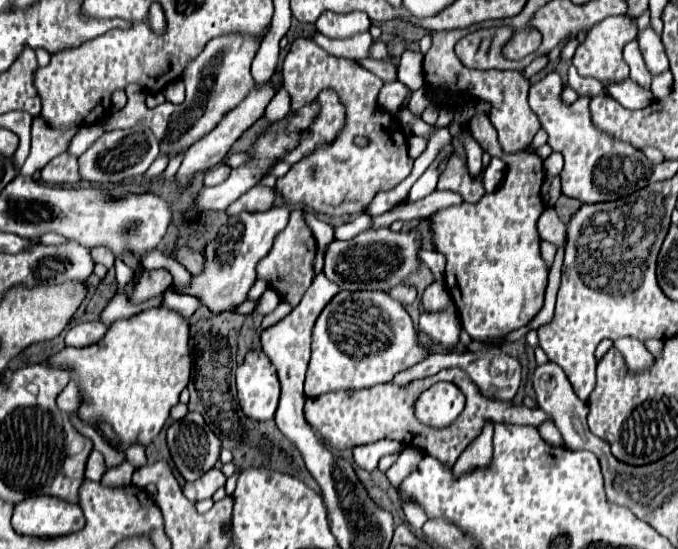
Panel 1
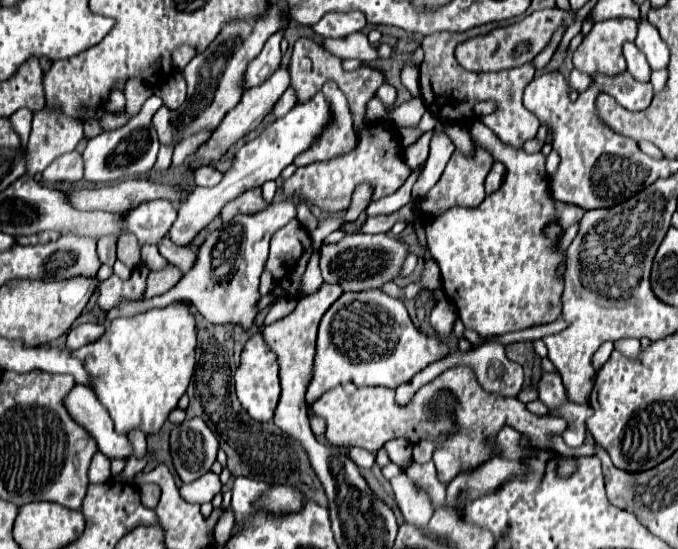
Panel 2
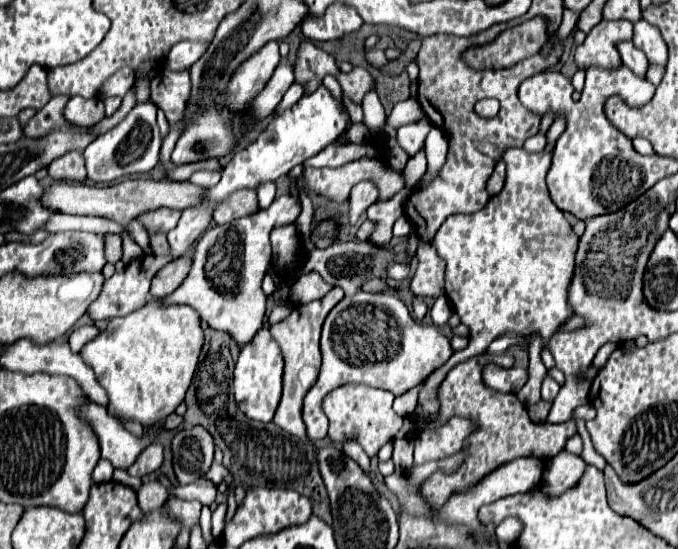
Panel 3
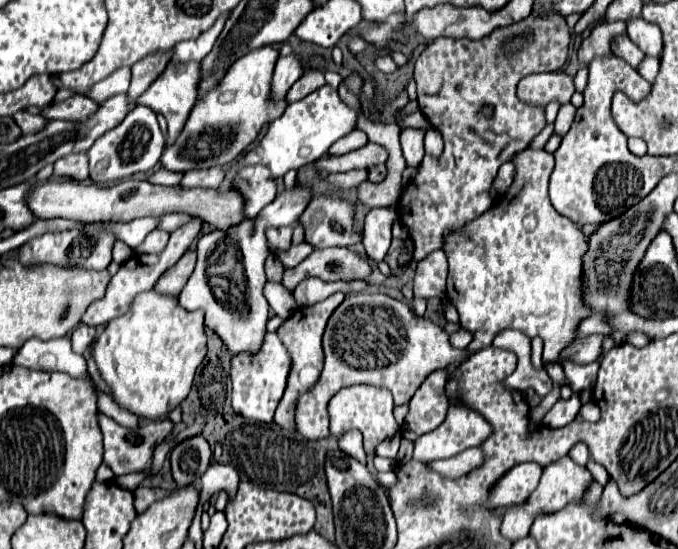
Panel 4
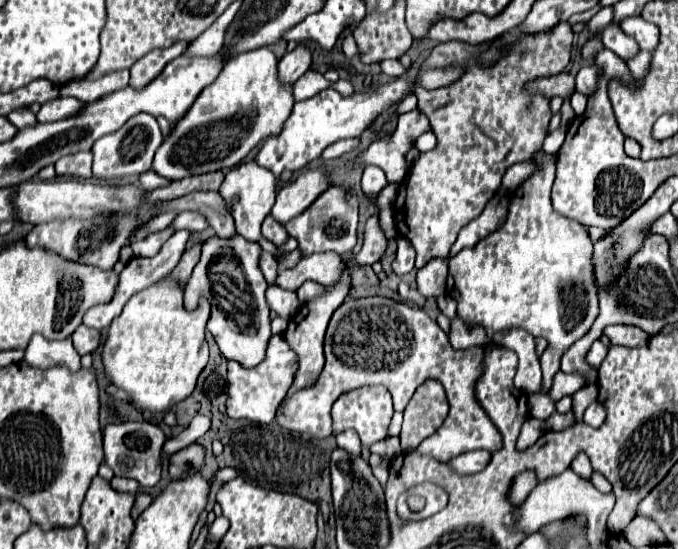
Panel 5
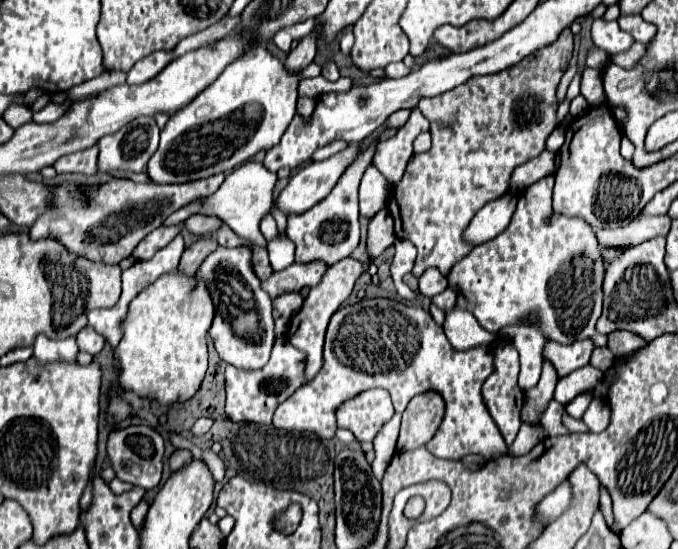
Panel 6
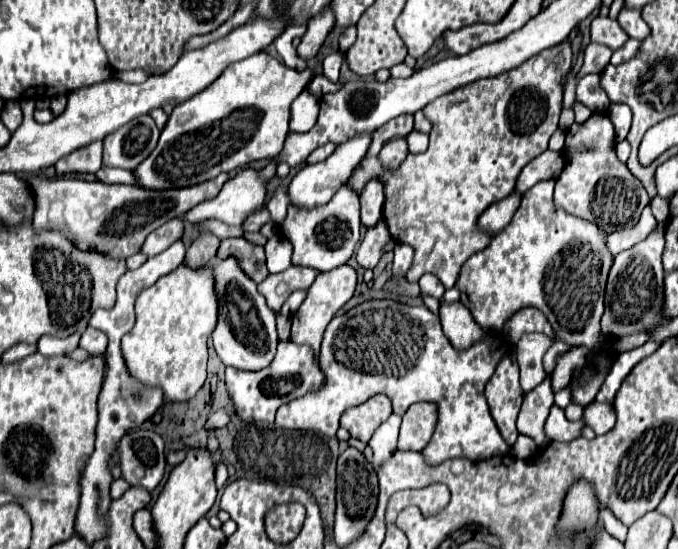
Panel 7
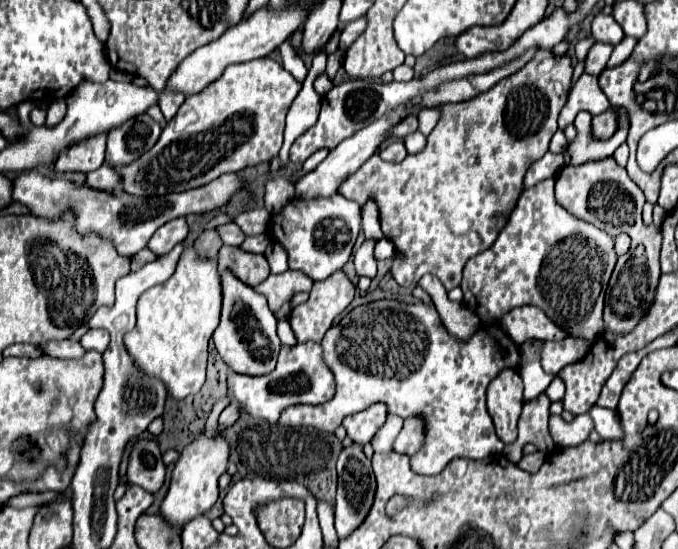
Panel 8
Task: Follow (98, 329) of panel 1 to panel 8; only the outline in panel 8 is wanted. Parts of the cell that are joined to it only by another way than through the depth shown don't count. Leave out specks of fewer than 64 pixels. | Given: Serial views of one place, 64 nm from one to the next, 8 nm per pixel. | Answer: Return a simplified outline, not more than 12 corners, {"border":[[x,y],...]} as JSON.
{"border":[[90,330],[80,344],[86,350],[104,352],[110,342],[106,330]]}

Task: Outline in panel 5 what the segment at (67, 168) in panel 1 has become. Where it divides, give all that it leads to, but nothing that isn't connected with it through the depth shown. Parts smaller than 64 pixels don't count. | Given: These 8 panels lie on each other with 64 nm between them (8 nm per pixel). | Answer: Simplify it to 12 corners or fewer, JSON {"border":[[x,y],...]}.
{"border":[[78,152],[56,162],[56,174],[90,178],[92,152]]}

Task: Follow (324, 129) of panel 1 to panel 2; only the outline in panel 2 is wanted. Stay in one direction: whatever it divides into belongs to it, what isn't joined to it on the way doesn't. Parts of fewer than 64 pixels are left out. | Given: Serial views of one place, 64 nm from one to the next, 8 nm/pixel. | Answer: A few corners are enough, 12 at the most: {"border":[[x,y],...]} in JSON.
{"border":[[334,82],[322,86],[336,112],[324,142],[296,158],[296,166],[326,162],[358,146],[348,100]]}

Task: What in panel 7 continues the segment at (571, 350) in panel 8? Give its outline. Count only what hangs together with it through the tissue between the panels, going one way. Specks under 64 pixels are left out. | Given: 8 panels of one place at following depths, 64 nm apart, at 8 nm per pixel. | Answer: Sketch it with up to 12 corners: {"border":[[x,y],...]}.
{"border":[[554,340],[546,352],[546,372],[552,374],[556,360],[572,346]]}

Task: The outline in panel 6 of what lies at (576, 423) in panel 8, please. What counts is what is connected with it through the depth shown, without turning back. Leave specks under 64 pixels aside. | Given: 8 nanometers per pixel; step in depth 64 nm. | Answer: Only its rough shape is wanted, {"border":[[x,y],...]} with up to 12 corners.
{"border":[[548,404],[540,424],[544,436],[570,434],[562,422],[564,406]]}

